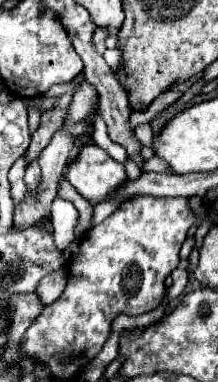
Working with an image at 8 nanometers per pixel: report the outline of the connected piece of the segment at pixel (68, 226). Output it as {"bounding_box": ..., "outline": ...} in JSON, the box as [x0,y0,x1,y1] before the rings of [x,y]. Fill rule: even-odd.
{"bounding_box":[50,197,78,249],"outline":[[[56,197],[54,203],[52,203],[50,219],[52,219],[52,225],[54,225],[54,239],[56,239],[58,247],[66,249],[75,238],[74,231],[76,225],[78,225],[76,207],[70,201]]]}

